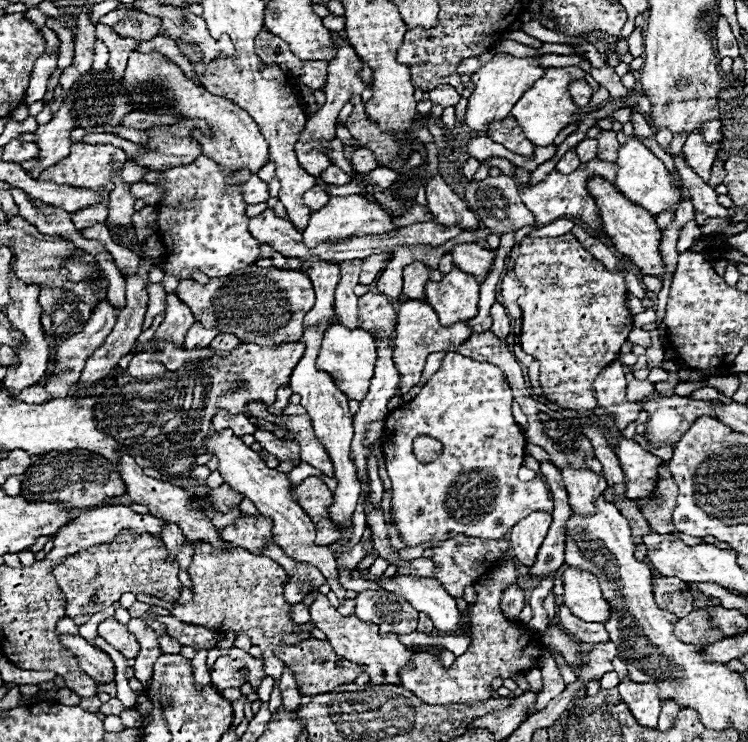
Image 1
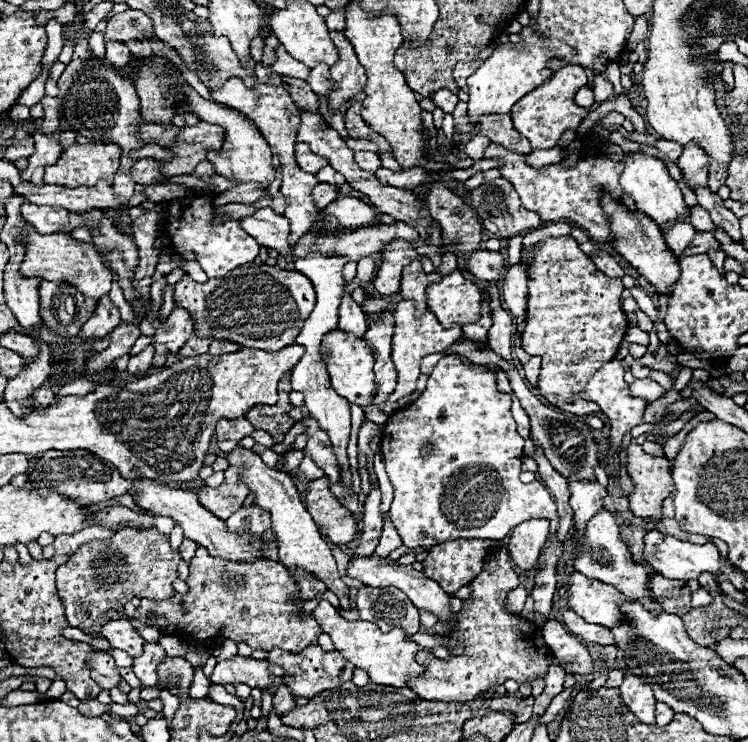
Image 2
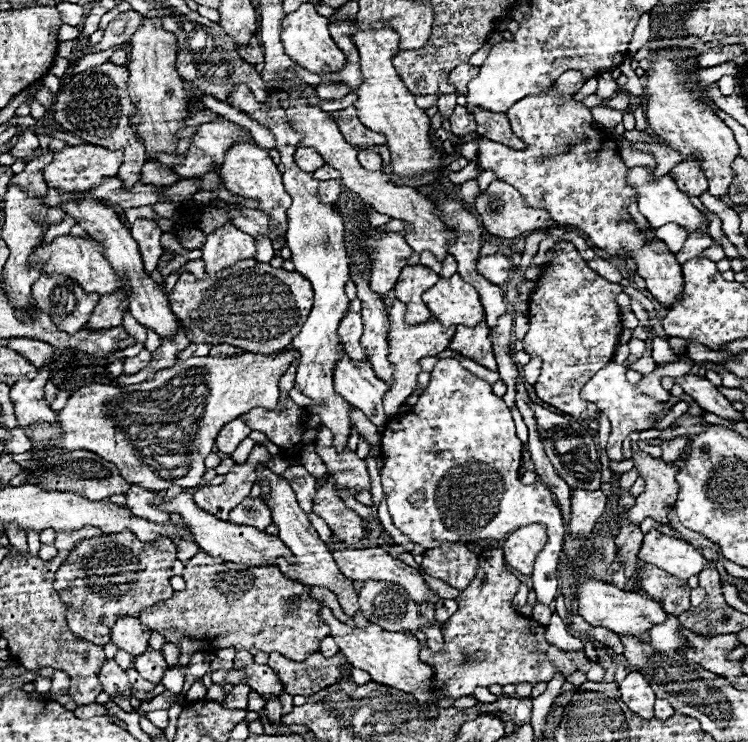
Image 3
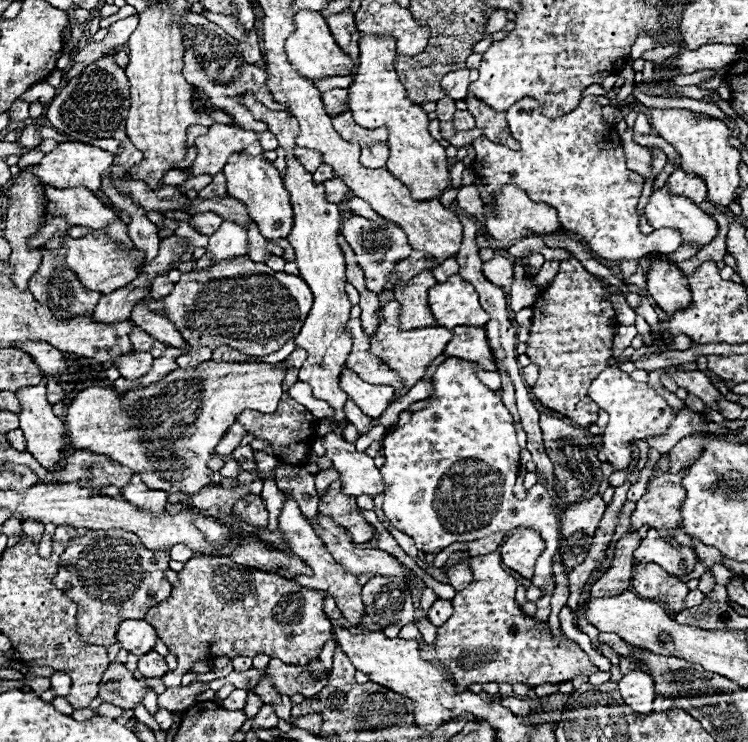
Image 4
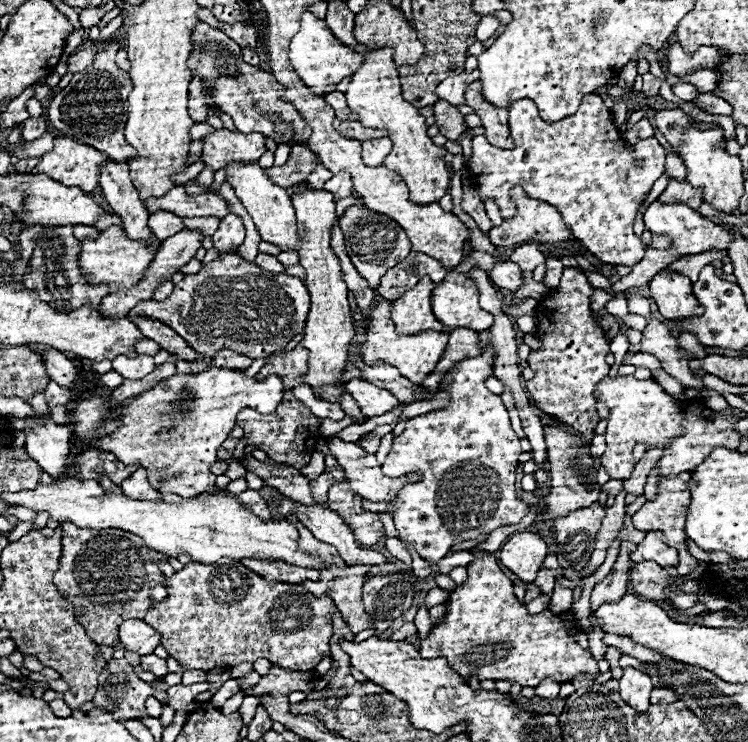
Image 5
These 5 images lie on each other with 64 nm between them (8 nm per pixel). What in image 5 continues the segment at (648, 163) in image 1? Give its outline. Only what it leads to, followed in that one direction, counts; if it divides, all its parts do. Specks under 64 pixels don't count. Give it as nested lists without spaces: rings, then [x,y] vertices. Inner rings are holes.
[[[654,200],[646,212],[644,212],[644,226],[652,234],[668,234],[672,238],[672,252],[680,254],[700,254],[712,248],[728,248],[732,238],[730,232],[722,230],[716,222],[704,218],[698,210],[692,210],[684,202],[674,202],[674,204],[662,204],[660,200]]]

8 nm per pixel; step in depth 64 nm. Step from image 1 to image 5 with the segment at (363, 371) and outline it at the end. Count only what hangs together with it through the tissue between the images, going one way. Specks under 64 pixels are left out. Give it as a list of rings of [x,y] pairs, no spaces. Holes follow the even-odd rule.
[[[352,378],[350,382],[346,382],[346,390],[354,396],[354,400],[360,404],[364,416],[368,416],[368,418],[382,416],[398,404],[398,400],[390,394],[390,390],[382,390],[360,378]]]

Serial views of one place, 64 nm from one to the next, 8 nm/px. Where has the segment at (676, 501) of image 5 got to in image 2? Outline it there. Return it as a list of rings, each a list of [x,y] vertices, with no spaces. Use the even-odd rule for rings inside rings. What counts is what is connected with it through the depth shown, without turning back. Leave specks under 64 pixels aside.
[[[626,446],[626,468],[633,490],[628,499],[634,516],[662,518],[662,500],[675,492],[670,470],[672,460],[644,454],[642,446]]]

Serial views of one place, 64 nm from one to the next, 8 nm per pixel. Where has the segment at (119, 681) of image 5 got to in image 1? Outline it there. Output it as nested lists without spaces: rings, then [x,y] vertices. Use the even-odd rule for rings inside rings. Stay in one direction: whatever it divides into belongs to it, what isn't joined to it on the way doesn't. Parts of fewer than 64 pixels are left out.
[[[58,634],[62,646],[76,654],[78,664],[86,674],[90,674],[96,682],[112,682],[114,680],[114,664],[110,656],[96,646],[88,644],[82,636],[70,636],[70,634]]]

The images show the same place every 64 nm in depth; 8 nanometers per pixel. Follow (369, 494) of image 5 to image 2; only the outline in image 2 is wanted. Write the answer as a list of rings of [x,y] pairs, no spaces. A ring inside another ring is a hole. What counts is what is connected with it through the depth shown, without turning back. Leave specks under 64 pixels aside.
[[[310,416],[302,418],[300,424],[306,426],[306,432],[308,434],[308,442],[304,446],[304,454],[308,454],[320,468],[324,468],[326,476],[330,478],[330,482],[340,482],[340,472],[338,472],[338,462],[336,462],[336,456],[332,452],[332,448],[326,444],[328,438],[322,438],[320,436],[320,428],[318,428],[318,422]]]

